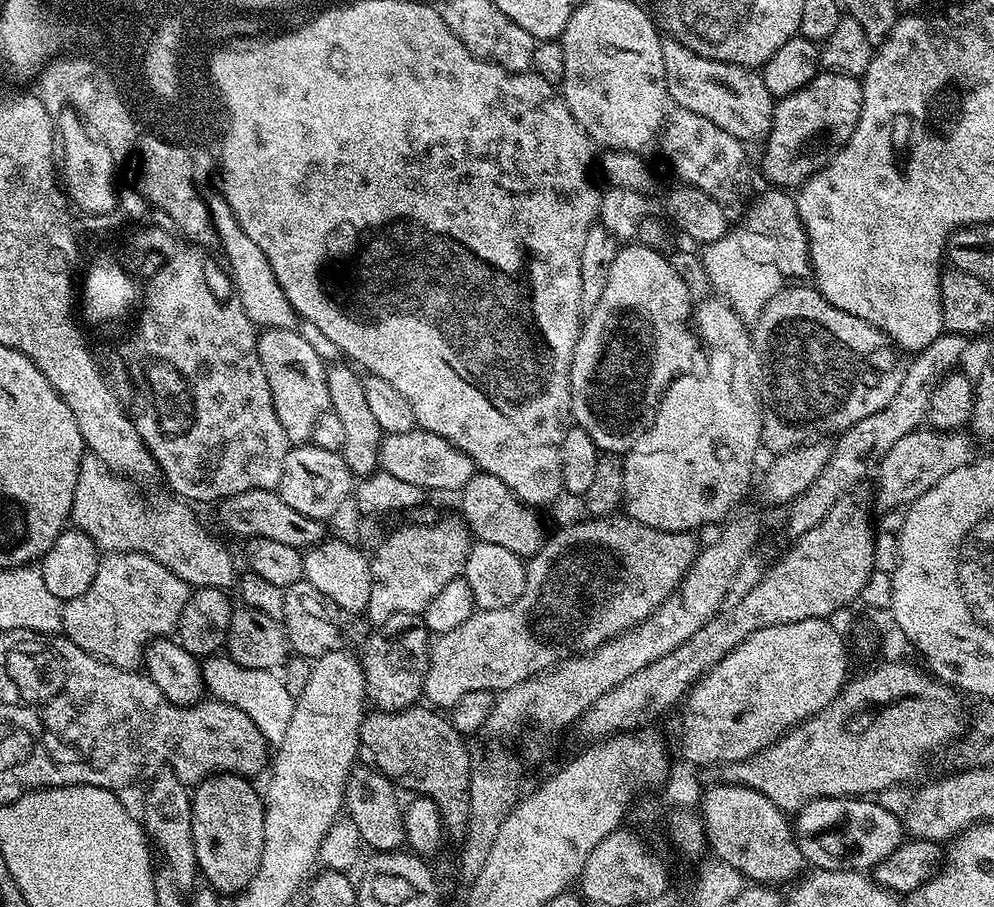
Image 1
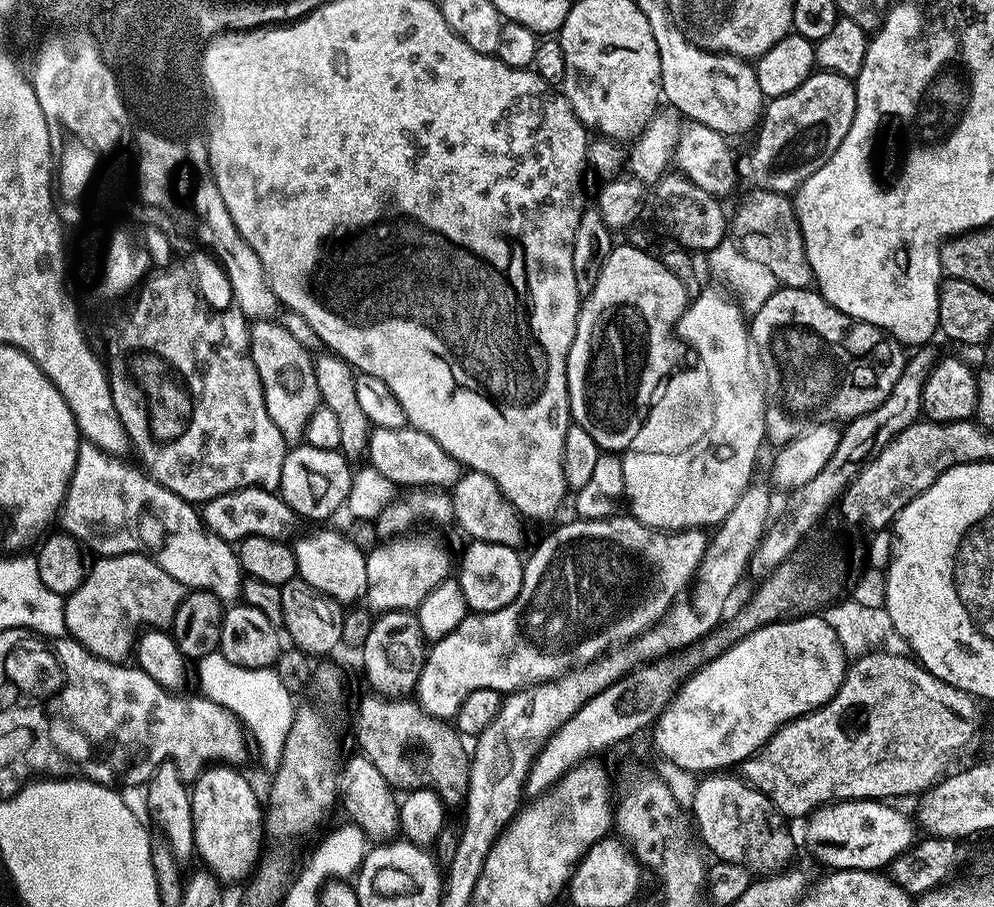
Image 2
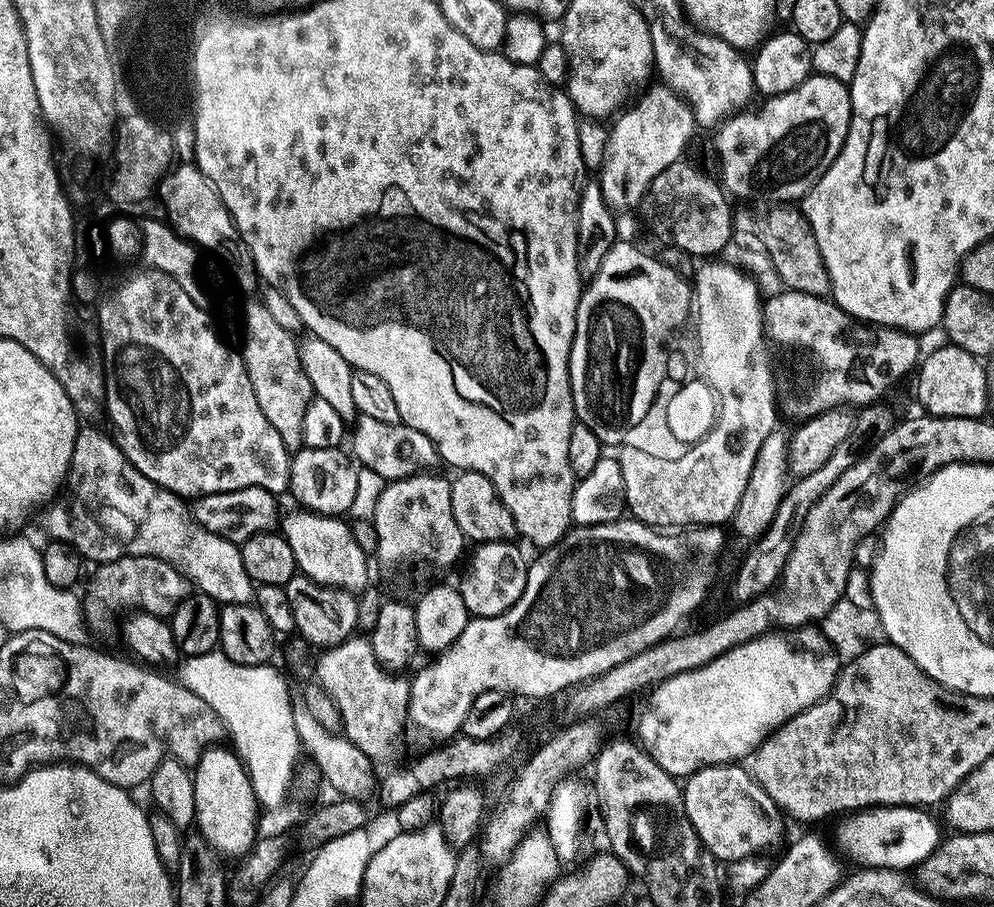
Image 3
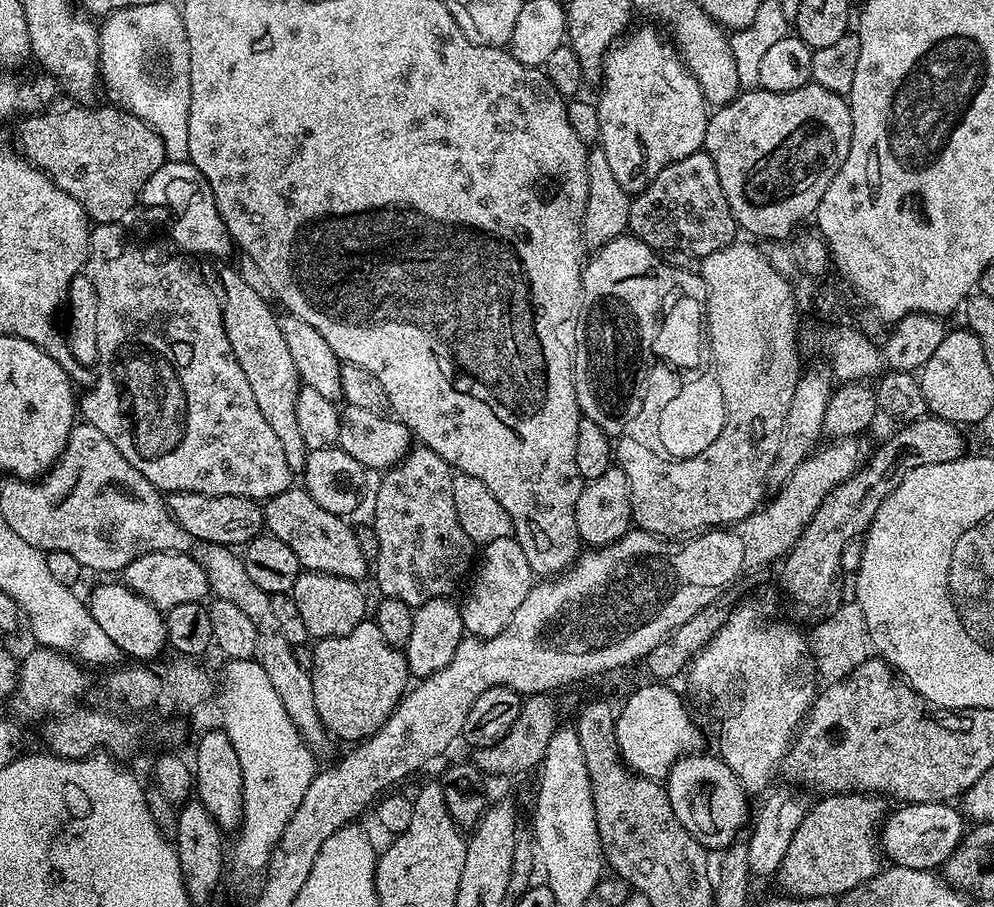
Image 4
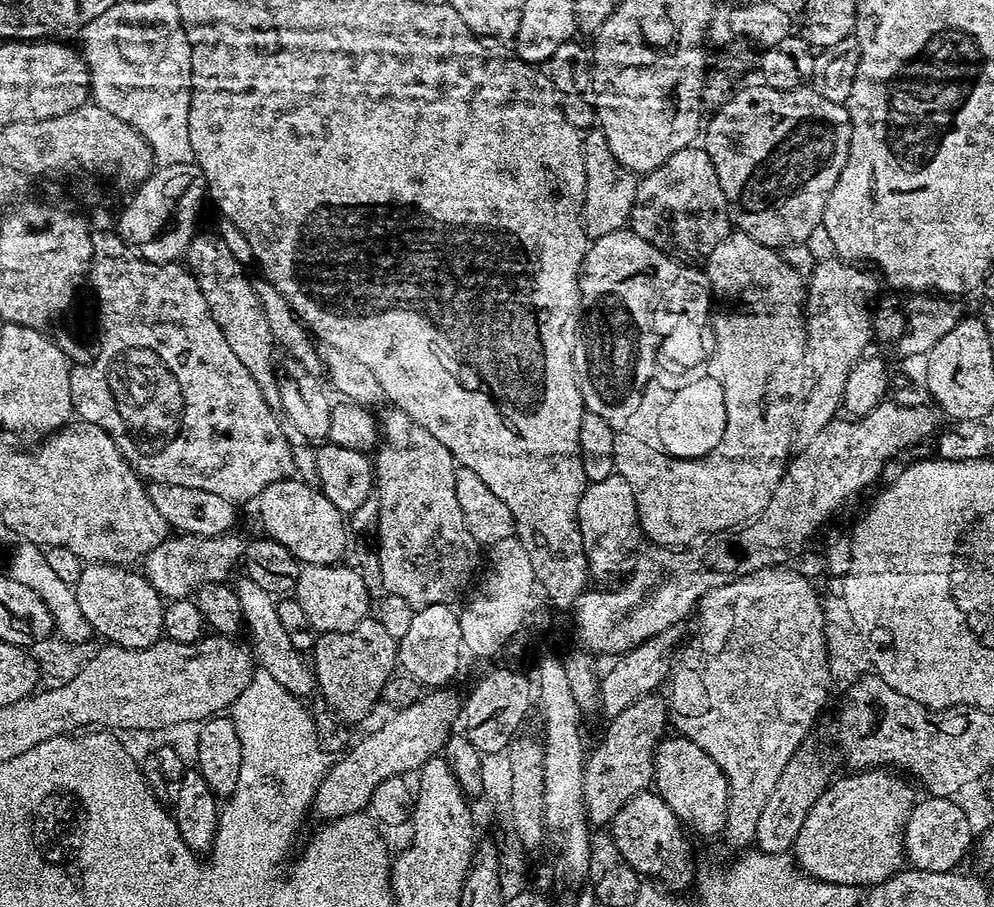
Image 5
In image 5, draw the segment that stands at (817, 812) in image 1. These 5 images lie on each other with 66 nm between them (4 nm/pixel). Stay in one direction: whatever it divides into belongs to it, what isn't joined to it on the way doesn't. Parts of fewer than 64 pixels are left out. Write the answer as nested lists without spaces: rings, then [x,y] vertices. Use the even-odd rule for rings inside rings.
[[[928,796],[921,799],[916,807],[912,809],[910,818],[904,827],[904,854],[907,863],[913,869],[922,872],[950,872],[957,867],[956,864],[968,852],[968,847],[973,847],[972,824],[968,821],[968,816],[956,805],[955,799],[947,796]]]

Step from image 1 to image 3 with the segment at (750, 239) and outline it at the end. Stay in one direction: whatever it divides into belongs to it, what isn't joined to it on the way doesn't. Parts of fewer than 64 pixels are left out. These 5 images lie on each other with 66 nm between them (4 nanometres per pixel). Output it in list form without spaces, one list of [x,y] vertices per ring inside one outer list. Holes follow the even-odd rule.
[[[799,207],[784,208],[772,212],[764,218],[737,215],[735,227],[749,232],[757,240],[759,251],[765,252],[776,268],[781,281],[793,292],[805,292],[815,296],[824,296],[826,292],[826,273],[824,259],[818,250],[818,242],[814,238],[814,230]]]

